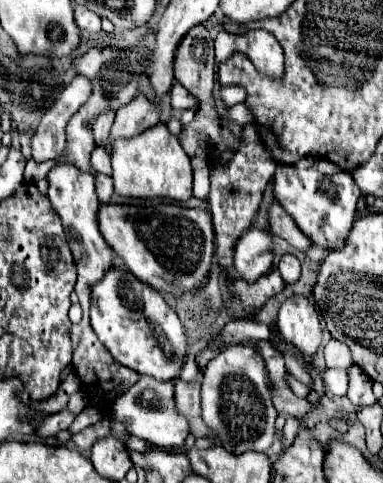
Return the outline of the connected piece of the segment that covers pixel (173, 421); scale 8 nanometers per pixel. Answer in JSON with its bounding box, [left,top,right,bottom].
[110,376,190,448]

